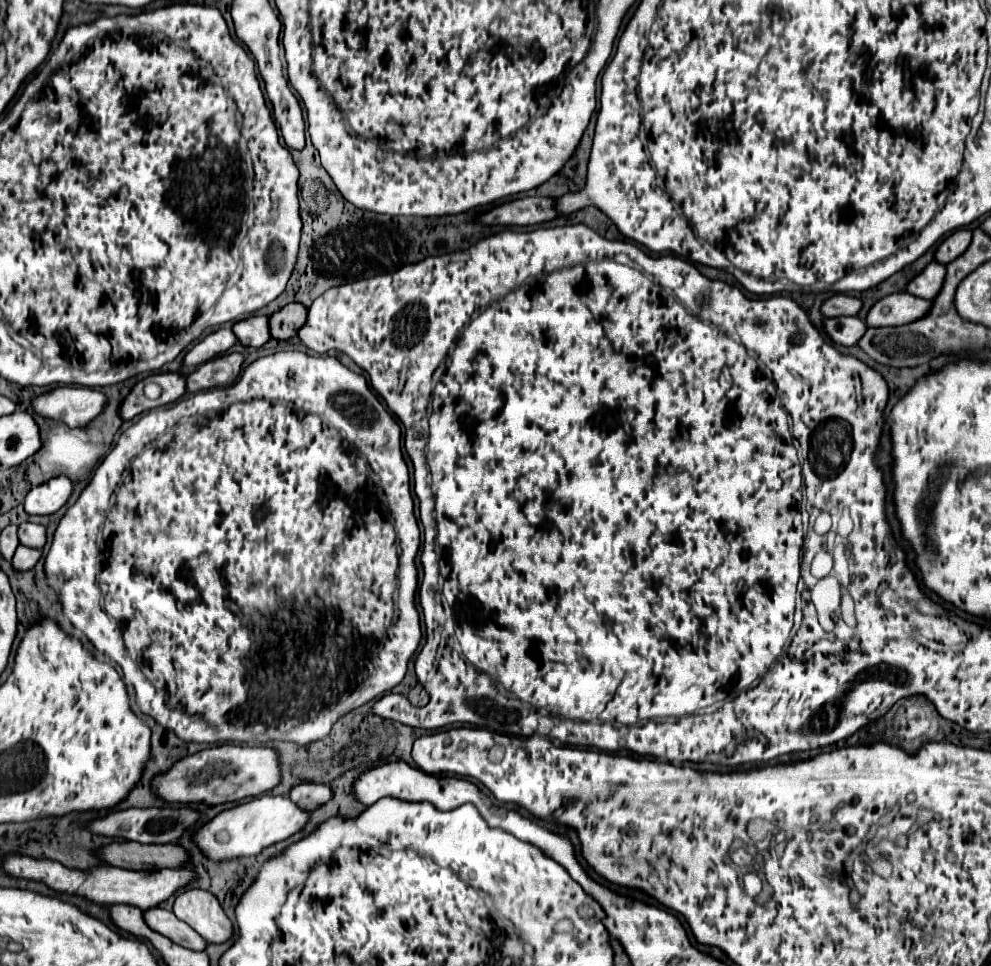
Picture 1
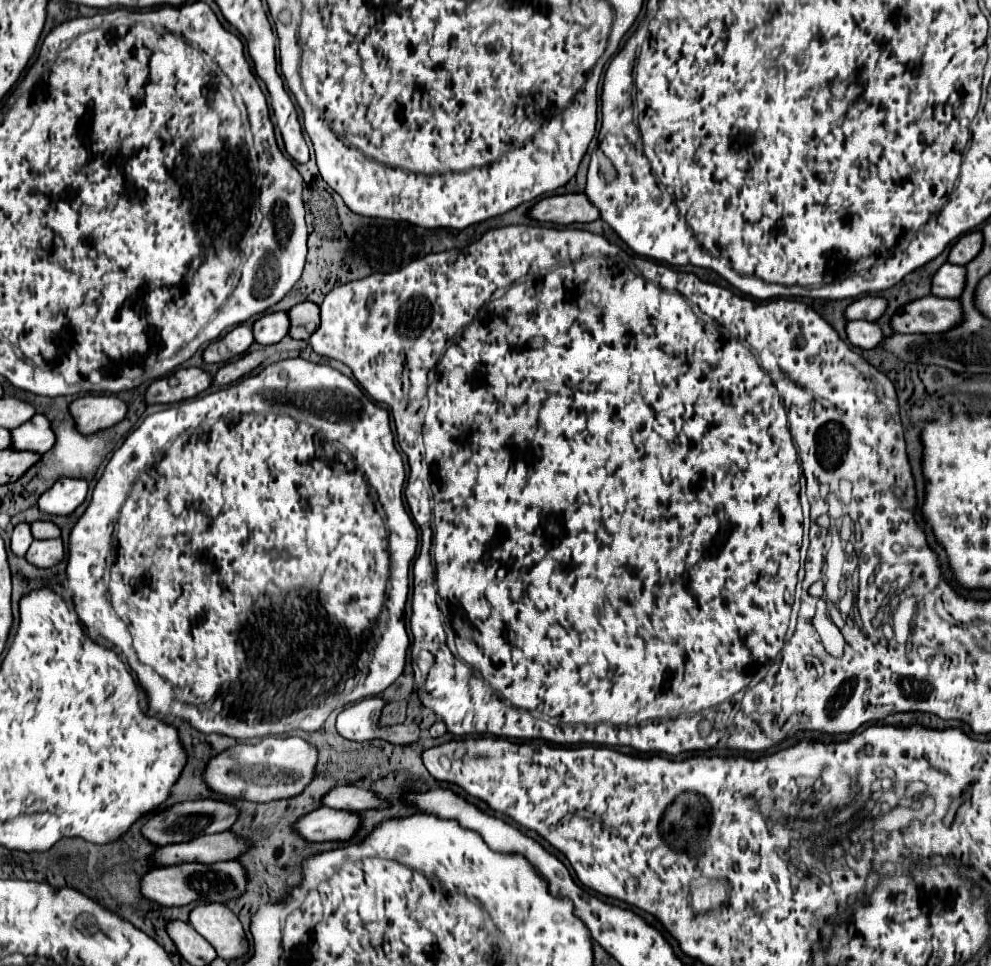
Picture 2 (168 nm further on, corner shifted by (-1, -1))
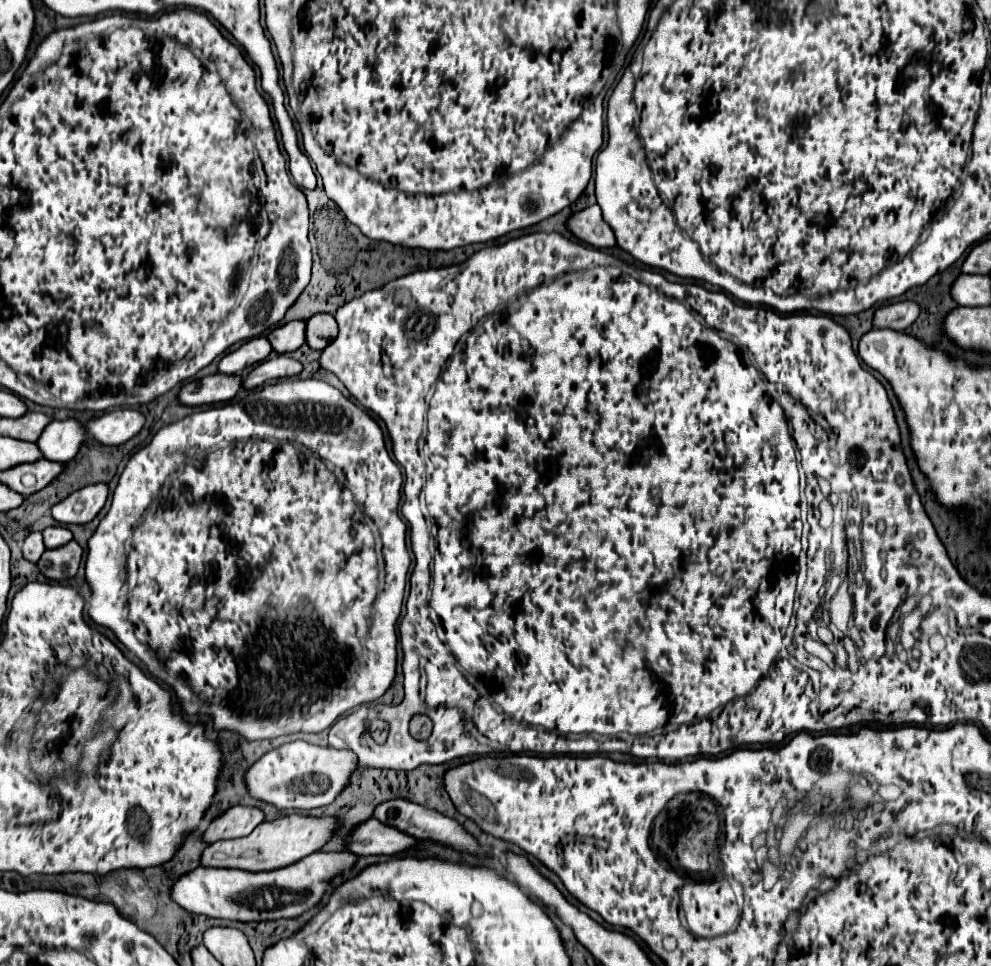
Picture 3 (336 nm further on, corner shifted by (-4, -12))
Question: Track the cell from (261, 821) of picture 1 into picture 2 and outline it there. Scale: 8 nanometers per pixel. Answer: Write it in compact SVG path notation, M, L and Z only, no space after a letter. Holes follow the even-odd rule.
M315 809L297 823L293 823L293 831L301 835L305 841L347 841L359 829L359 815L349 811L335 809Z

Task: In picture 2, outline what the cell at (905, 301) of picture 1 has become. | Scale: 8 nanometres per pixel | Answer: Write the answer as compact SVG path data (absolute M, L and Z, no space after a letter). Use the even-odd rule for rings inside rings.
M927 295L915 299L895 311L891 329L897 333L941 333L949 331L953 323L961 321L961 307L957 299L941 299Z

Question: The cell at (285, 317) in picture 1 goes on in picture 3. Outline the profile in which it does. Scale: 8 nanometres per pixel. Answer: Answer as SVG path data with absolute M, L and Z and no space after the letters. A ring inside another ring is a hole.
M316 314L306 324L306 344L314 350L324 350L338 336L338 322L332 314Z

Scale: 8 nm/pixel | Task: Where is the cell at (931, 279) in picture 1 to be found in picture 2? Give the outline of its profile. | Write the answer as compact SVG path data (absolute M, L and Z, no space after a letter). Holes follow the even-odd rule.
M945 263L939 267L939 271L933 275L931 293L935 297L955 297L961 295L961 287L965 283L965 269L961 265Z

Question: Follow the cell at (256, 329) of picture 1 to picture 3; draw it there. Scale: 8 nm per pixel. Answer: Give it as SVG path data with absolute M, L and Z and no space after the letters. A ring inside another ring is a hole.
M302 320L286 322L284 326L274 328L274 330L268 334L268 340L270 340L272 348L274 348L278 354L294 352L294 350L298 350L298 348L306 342L306 322L302 322Z

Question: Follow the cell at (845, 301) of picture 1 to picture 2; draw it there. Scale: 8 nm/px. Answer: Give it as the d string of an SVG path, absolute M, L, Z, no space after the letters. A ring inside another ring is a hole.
M861 297L853 301L845 309L845 319L865 319L865 321L875 321L881 317L885 311L887 301L883 297Z

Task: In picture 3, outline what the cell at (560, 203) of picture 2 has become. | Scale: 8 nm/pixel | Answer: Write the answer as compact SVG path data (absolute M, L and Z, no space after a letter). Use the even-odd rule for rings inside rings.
M598 204L588 206L586 210L574 214L568 220L570 232L580 238L582 242L594 246L594 248L612 248L616 244L612 228L604 222L602 210Z

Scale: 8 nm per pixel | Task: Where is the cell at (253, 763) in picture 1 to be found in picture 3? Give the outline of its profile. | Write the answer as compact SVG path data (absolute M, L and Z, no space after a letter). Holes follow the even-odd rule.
M296 740L266 752L256 762L256 766L252 766L252 770L246 774L246 782L248 782L248 792L254 798L270 802L276 808L312 810L334 802L336 796L350 784L350 778L358 768L360 766L352 750L336 750L330 746L324 748L324 746L308 744L304 740Z

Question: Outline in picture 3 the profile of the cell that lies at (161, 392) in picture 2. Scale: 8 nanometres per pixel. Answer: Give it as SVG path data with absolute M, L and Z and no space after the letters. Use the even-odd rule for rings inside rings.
M214 374L194 382L188 382L180 390L180 402L186 406L202 406L202 404L218 404L232 400L242 388L242 376Z

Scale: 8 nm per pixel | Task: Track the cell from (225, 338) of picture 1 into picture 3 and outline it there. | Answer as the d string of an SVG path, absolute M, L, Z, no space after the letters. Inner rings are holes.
M266 336L252 338L252 340L244 342L238 350L226 354L218 364L218 370L226 372L226 374L242 374L250 366L264 362L270 356L270 352L272 352L272 346Z

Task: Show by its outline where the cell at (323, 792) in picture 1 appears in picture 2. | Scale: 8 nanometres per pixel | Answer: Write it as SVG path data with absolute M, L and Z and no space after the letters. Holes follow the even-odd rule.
M341 785L341 787L329 789L323 795L321 803L325 807L341 809L341 811L361 811L369 807L383 807L383 801L375 793L355 785Z

